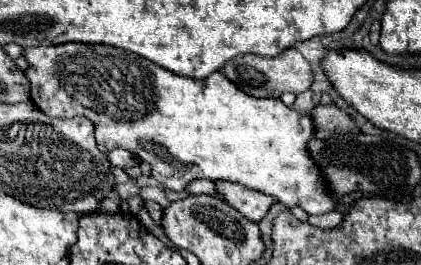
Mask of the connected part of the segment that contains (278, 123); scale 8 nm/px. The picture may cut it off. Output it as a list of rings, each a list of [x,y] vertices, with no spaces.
[[[67,42],[23,48],[21,56],[29,62],[25,76],[29,80],[31,100],[39,110],[49,118],[89,118],[95,126],[95,140],[101,152],[123,148],[135,154],[139,160],[151,164],[151,172],[163,188],[181,192],[195,178],[227,180],[269,194],[287,208],[301,206],[309,214],[325,214],[335,208],[335,198],[327,192],[315,162],[307,152],[307,142],[313,136],[311,116],[297,114],[279,98],[247,96],[221,72],[213,72],[205,80],[175,76],[137,54],[103,44]]]

